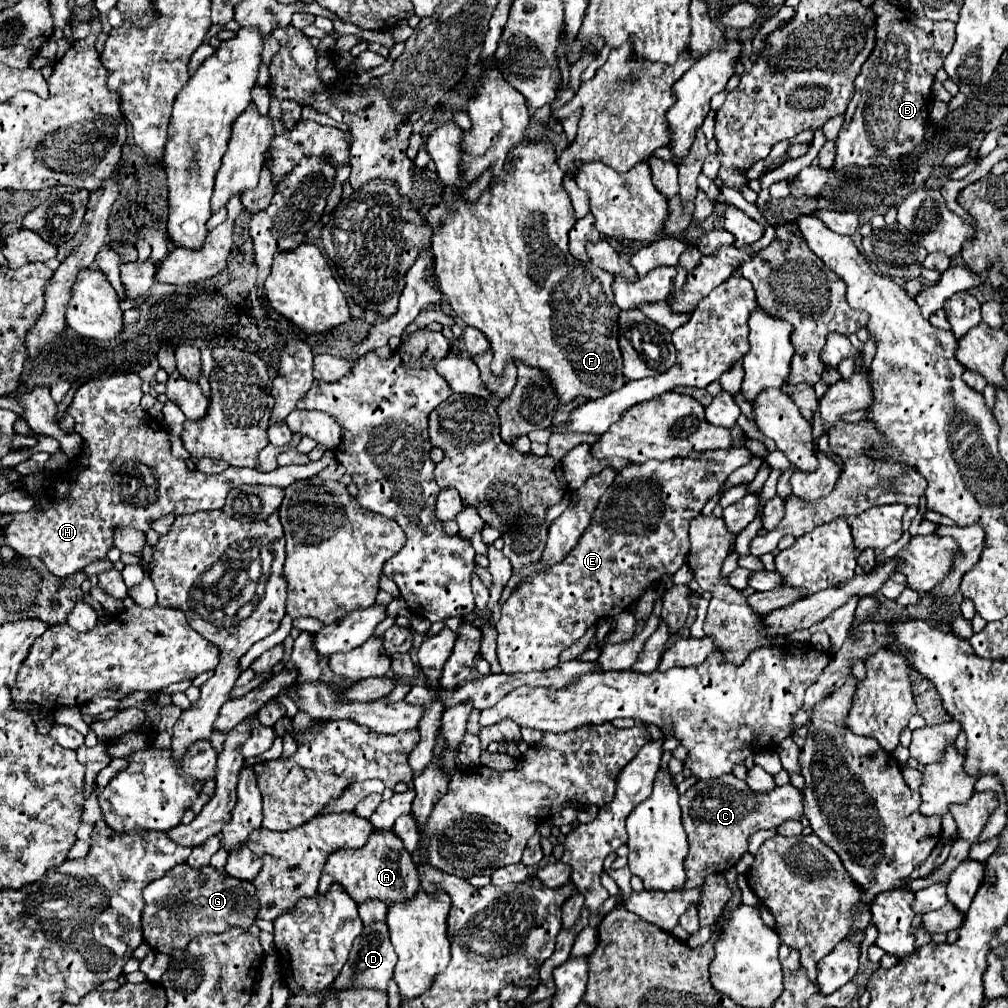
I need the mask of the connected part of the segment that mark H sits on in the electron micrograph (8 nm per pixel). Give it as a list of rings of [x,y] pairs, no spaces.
[[[116,374],[108,378],[94,378],[78,388],[72,404],[66,410],[66,414],[74,418],[76,422],[74,430],[82,438],[80,454],[72,460],[70,468],[64,472],[64,478],[60,478],[70,484],[68,498],[60,502],[50,500],[46,510],[38,510],[34,506],[28,512],[14,512],[10,514],[12,520],[2,528],[6,536],[6,544],[12,550],[16,550],[20,556],[40,558],[54,576],[66,576],[66,574],[78,572],[86,564],[106,558],[108,548],[112,548],[112,534],[116,526],[132,526],[132,528],[146,532],[150,530],[152,520],[166,516],[170,512],[178,516],[178,514],[192,514],[200,510],[222,508],[226,494],[230,492],[232,486],[236,488],[242,484],[270,484],[270,486],[286,488],[300,478],[310,478],[318,474],[330,462],[334,462],[334,456],[326,454],[318,462],[310,462],[306,466],[282,466],[272,472],[260,472],[252,468],[234,468],[234,466],[214,476],[202,474],[198,470],[188,472],[186,462],[172,456],[166,428],[140,408],[140,398],[142,398],[140,384],[142,380],[138,374]]]

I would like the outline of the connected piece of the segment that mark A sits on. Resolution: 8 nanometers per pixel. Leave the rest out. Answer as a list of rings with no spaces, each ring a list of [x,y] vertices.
[[[376,830],[372,832],[372,838],[368,838],[368,844],[360,850],[340,850],[328,856],[324,864],[324,872],[320,876],[318,892],[326,894],[330,884],[342,884],[342,888],[354,898],[356,902],[364,900],[384,900],[386,904],[392,902],[406,902],[410,900],[418,888],[420,888],[420,874],[416,870],[416,864],[412,862],[412,856],[404,848],[402,840],[392,830]]]

